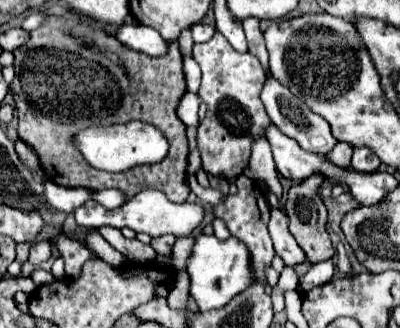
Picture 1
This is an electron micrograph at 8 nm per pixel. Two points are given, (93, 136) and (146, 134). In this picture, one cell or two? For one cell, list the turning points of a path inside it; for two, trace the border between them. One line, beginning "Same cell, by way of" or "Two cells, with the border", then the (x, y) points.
Same cell, by way of (119, 141)

